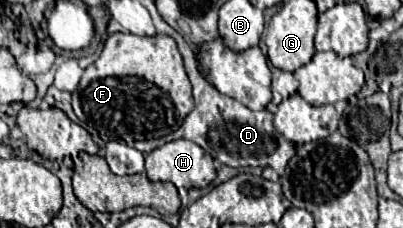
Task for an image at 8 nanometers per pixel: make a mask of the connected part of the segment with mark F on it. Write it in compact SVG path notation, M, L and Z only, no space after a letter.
M111 34L105 42L101 56L91 66L85 68L79 88L73 92L73 112L83 124L95 128L103 142L121 138L129 146L133 146L135 140L163 138L175 132L191 110L193 110L191 82L185 74L183 58L177 50L175 40L165 34L157 34L151 38L135 34Z

